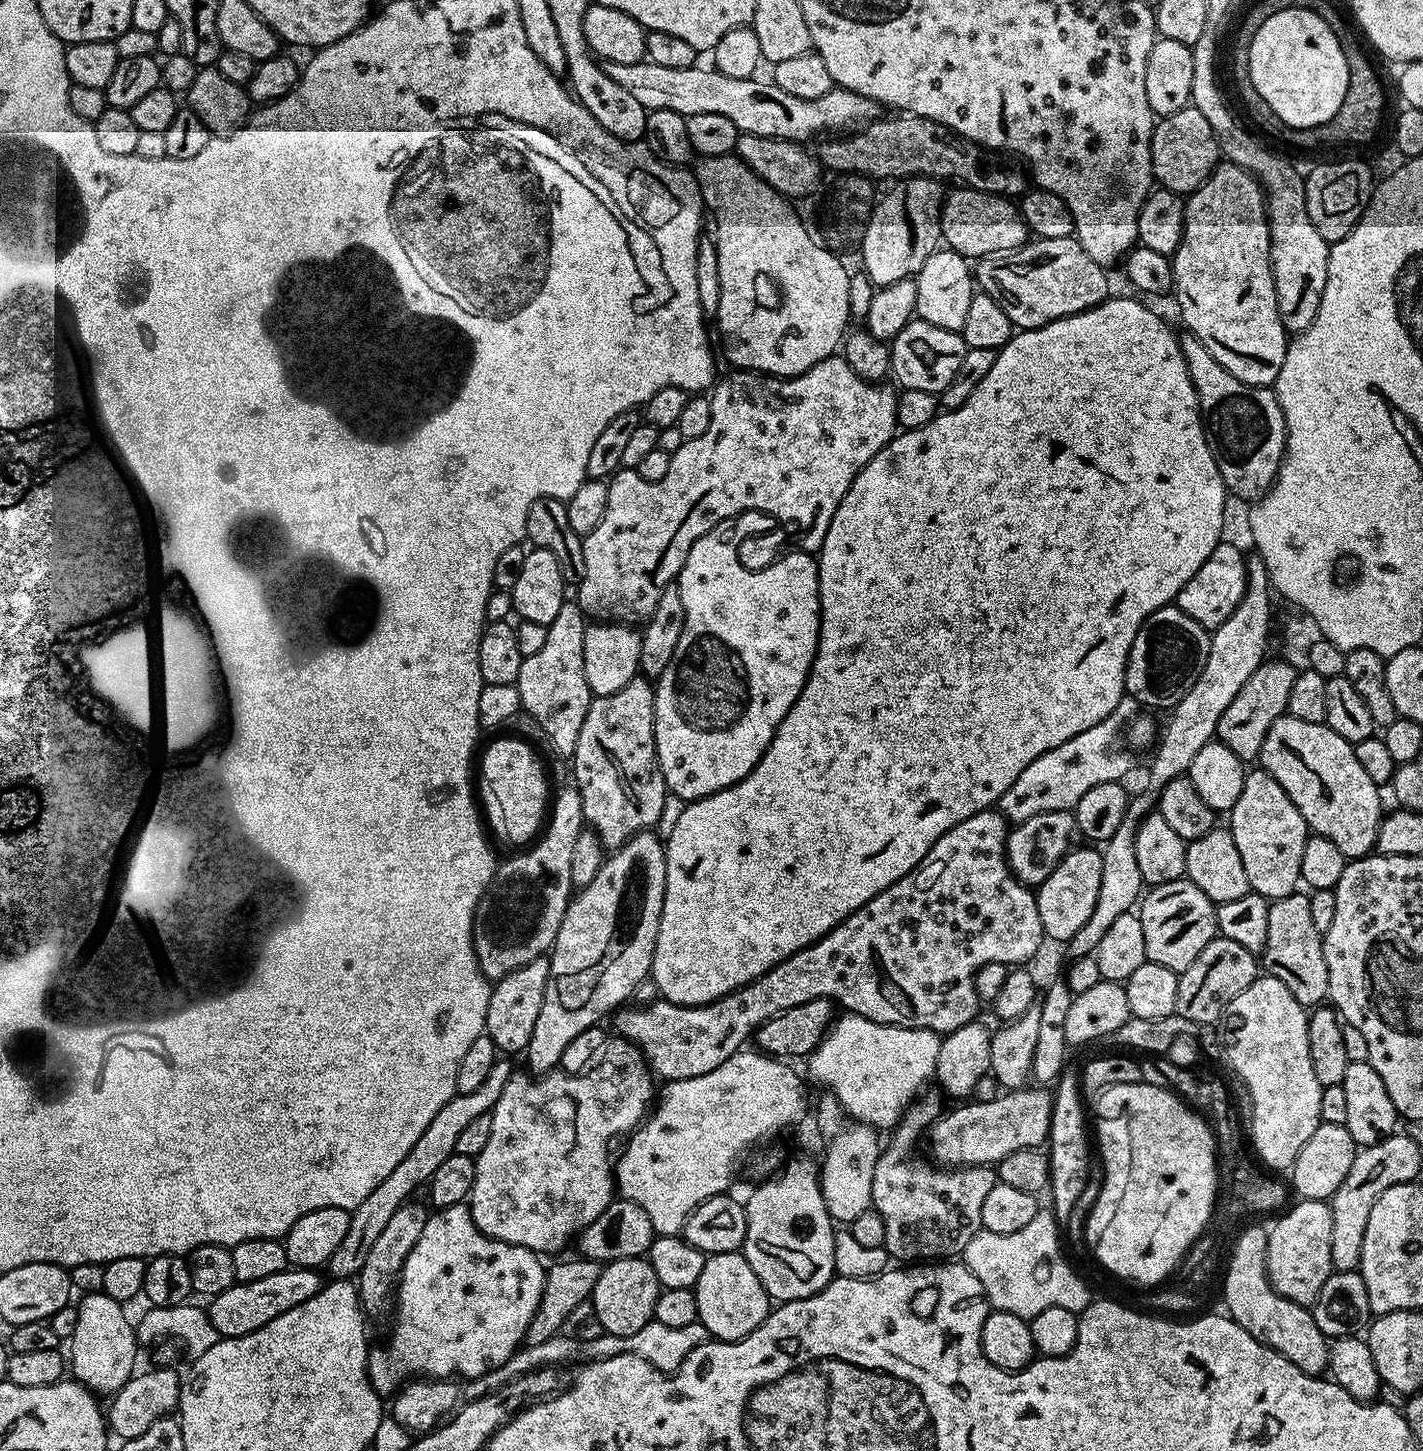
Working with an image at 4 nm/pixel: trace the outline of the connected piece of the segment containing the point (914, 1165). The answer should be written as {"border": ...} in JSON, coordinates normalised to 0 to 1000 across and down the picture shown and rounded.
{"border":[[[648,755],[632,770],[626,781],[627,786],[619,793],[614,805],[613,832],[623,842],[621,862],[628,869],[661,870],[677,864],[682,853],[690,848],[690,830],[701,815],[697,804],[656,804],[638,799],[644,785],[654,778],[662,766],[656,756]]]}

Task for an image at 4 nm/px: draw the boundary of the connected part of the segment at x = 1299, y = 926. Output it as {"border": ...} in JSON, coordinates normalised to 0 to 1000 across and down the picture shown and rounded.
{"border":[[[909,614],[892,622],[892,633],[890,635],[887,667],[890,672],[898,674],[898,677],[901,677],[901,680],[904,680],[904,682],[907,682],[907,685],[909,685],[914,692],[928,693],[933,689],[935,671],[932,669],[929,644],[923,641],[923,635],[921,633],[921,622],[915,615]]]}

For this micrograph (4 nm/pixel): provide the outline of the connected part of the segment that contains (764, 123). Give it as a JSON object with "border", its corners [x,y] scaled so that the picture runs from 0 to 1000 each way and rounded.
{"border":[[[455,41],[448,43],[424,42],[426,51],[431,57],[434,57],[456,77],[462,76],[475,76],[481,81],[488,79],[508,79],[513,81],[519,91],[524,94],[538,94],[547,96],[568,98],[570,94],[580,92],[595,92],[619,82],[620,74],[616,70],[603,65],[600,62],[585,60],[578,68],[558,68],[552,62],[539,54],[529,54],[519,55],[510,54],[510,51],[494,45],[473,48],[462,45]]]}

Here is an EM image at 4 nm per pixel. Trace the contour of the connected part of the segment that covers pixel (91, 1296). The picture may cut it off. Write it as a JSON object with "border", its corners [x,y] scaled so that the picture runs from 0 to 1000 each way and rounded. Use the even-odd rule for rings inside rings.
{"border":[[[63,890],[56,894],[53,899],[55,911],[49,923],[49,946],[56,953],[71,963],[78,963],[96,945],[96,915],[90,910],[88,899],[84,899],[74,890]]]}

